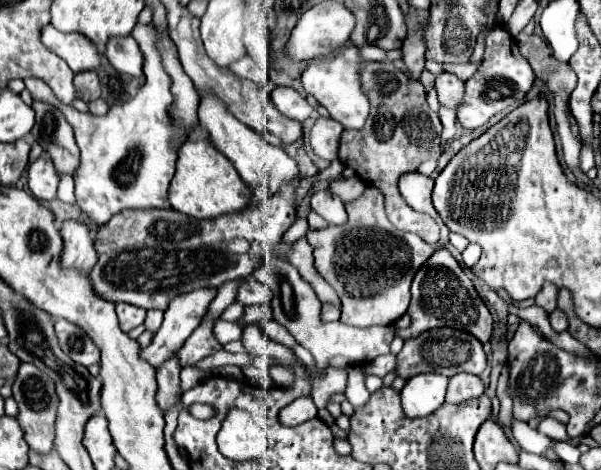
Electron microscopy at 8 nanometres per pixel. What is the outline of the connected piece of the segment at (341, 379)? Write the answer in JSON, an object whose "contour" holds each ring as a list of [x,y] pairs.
{"contour":[[[327,369],[327,373],[323,377],[315,377],[307,371],[311,383],[313,383],[313,401],[317,405],[317,409],[323,409],[329,401],[331,395],[335,393],[343,393],[345,385],[347,385],[347,375],[341,369]]]}

